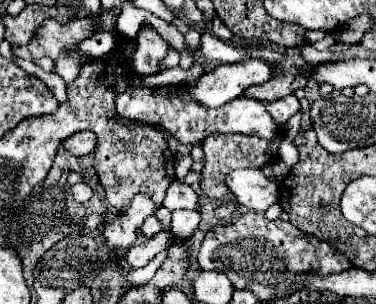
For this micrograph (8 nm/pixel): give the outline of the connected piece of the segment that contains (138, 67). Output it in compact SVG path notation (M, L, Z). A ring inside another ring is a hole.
M143 22L137 34L137 50L131 60L131 72L133 74L157 74L159 62L167 56L169 44L157 34L157 30Z

